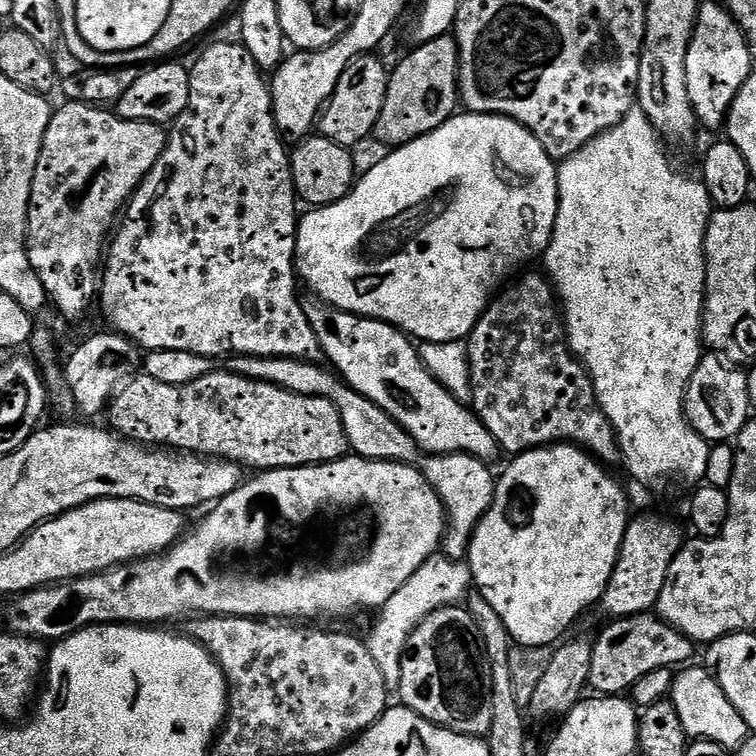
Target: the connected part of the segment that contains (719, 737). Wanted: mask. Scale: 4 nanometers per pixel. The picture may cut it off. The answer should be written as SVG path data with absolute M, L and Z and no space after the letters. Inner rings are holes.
M684 666L675 673L672 682L671 701L674 710L678 710L678 718L682 718L682 730L692 740L705 740L706 742L718 742L718 746L729 750L735 750L744 745L749 739L750 733L742 714L734 710L734 702L726 698L726 690L718 686L715 676L707 667L692 668Z

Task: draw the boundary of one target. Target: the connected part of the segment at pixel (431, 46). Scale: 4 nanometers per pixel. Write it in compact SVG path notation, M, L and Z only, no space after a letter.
M455 35L434 38L425 44L416 44L413 52L397 68L391 69L386 90L386 102L378 114L374 136L389 149L430 134L450 117L457 115L460 104L460 55Z

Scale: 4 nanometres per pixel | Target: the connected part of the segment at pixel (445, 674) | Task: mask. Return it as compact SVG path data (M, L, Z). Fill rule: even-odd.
M467 607L443 608L427 616L410 634L400 667L399 703L438 726L484 738L493 721L491 676L483 636Z

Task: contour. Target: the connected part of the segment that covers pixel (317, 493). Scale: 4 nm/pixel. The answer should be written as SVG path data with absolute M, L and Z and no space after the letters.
M349 454L342 460L332 460L329 464L308 464L304 468L273 468L271 470L261 471L259 474L249 479L247 482L235 488L230 495L221 500L217 500L215 504L211 505L208 517L197 526L196 529L185 531L184 535L172 545L166 552L161 552L155 556L147 557L143 560L133 560L126 564L118 564L115 568L108 569L107 572L96 572L92 576L81 576L79 580L61 580L59 584L45 584L42 588L31 588L29 592L19 593L11 601L12 604L4 612L3 627L11 632L14 636L25 636L28 640L39 640L41 642L59 642L65 640L68 636L72 636L76 632L80 632L84 628L91 628L94 624L135 624L137 626L160 626L163 625L163 620L184 620L189 618L199 618L202 616L246 616L249 618L280 618L276 616L297 616L297 621L312 622L315 616L348 616L351 612L356 612L359 608L373 608L379 610L383 608L385 602L390 598L394 598L394 594L398 594L398 590L402 590L402 586L406 586L406 582L410 578L410 574L414 574L414 570L418 570L418 566L422 566L427 560L437 555L441 551L441 544L444 540L444 533L446 531L446 515L445 508L439 495L431 488L430 482L427 481L419 467L413 466L411 463L396 463L390 460L367 460L355 454Z

